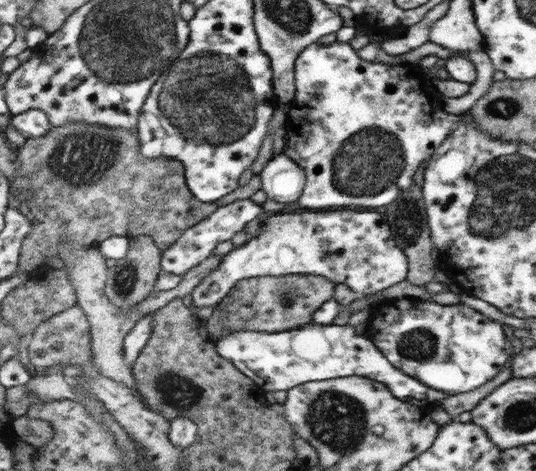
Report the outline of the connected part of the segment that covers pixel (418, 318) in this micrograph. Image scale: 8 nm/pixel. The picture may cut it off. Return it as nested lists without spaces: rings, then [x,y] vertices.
[[[397,298],[373,304],[370,309],[366,332],[374,337],[377,349],[392,366],[400,369],[408,377],[423,382],[430,389],[449,396],[473,391],[479,385],[489,383],[489,379],[499,375],[499,371],[505,369],[505,365],[517,355],[517,345],[513,345],[509,329],[465,305],[438,305],[417,298]]]

